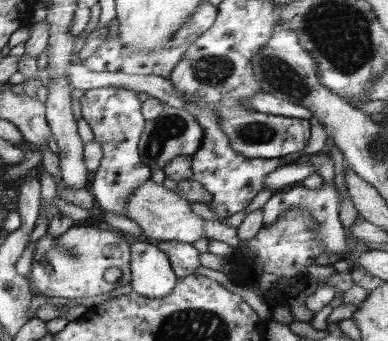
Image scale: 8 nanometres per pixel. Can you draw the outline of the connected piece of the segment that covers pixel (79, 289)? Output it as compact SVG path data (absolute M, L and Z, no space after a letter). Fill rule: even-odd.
M87 222L74 224L61 236L51 239L48 234L38 240L34 250L32 269L27 278L33 294L63 298L99 296L118 287L130 284L129 242L119 236L117 231L99 230L99 226L91 226ZM117 266L123 276L117 284L105 280L107 268Z

